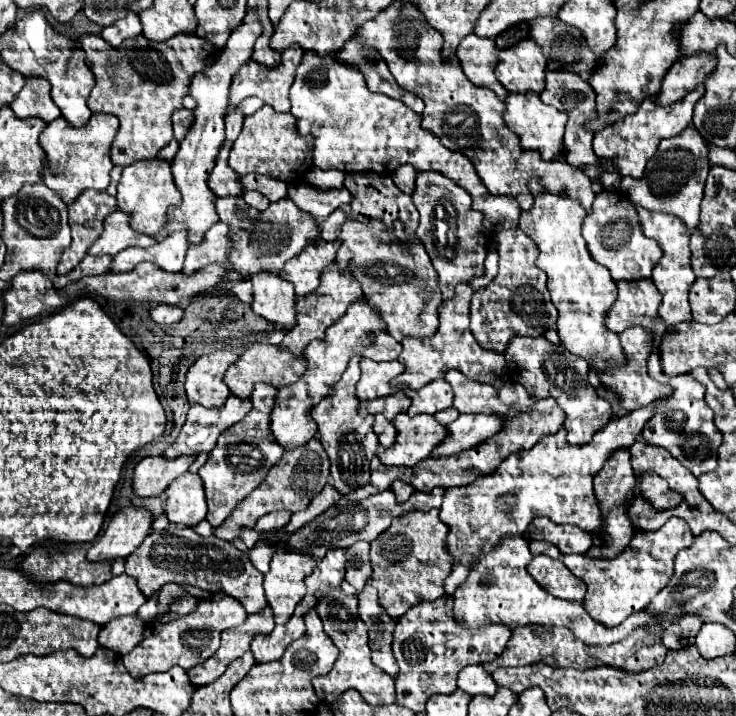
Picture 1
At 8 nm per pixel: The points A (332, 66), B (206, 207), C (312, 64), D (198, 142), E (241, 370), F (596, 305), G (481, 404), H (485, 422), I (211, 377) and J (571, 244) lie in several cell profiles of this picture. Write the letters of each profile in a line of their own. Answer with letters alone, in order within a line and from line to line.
A C
B D
E
F J
G
H
I

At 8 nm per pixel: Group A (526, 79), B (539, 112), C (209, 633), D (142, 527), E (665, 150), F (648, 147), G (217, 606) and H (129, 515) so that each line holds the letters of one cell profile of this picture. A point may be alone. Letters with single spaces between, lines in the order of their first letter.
A
B
C G
D H
E
F

